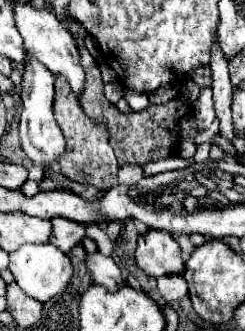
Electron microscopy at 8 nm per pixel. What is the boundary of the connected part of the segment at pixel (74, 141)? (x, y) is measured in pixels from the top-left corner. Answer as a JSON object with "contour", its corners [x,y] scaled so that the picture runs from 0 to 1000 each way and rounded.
{"contour":[[[229,233],[229,293],[220,293],[220,360],[237,372],[237,384],[253,390],[253,408],[269,420],[269,456],[261,468],[237,474],[237,498],[245,498],[245,523],[310,553],[359,553],[400,565],[408,577],[433,577],[457,559],[482,559],[482,517],[490,498],[465,474],[465,456],[441,432],[441,396],[424,396],[424,384],[392,384],[376,372],[376,360],[359,360],[310,299],[310,287],[294,287],[294,269],[278,263],[278,251],[261,251],[261,239]]]}

